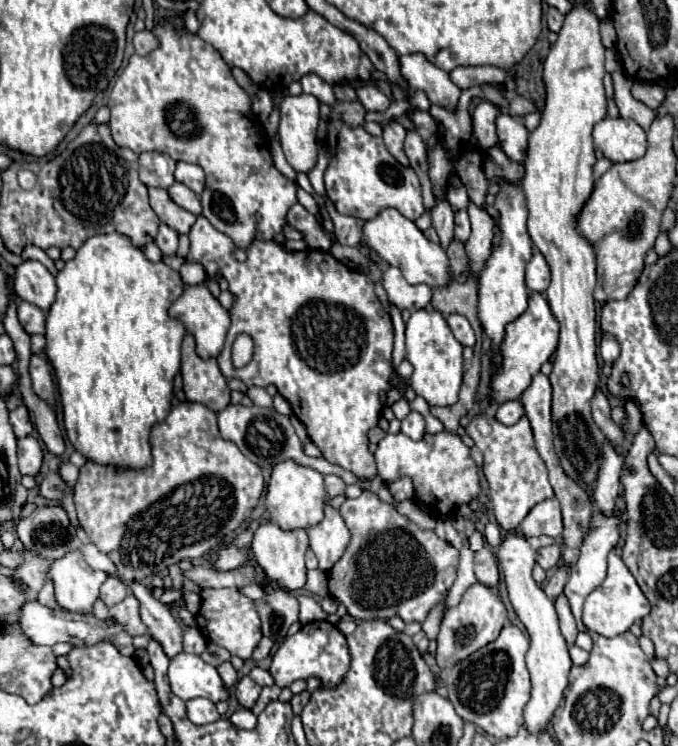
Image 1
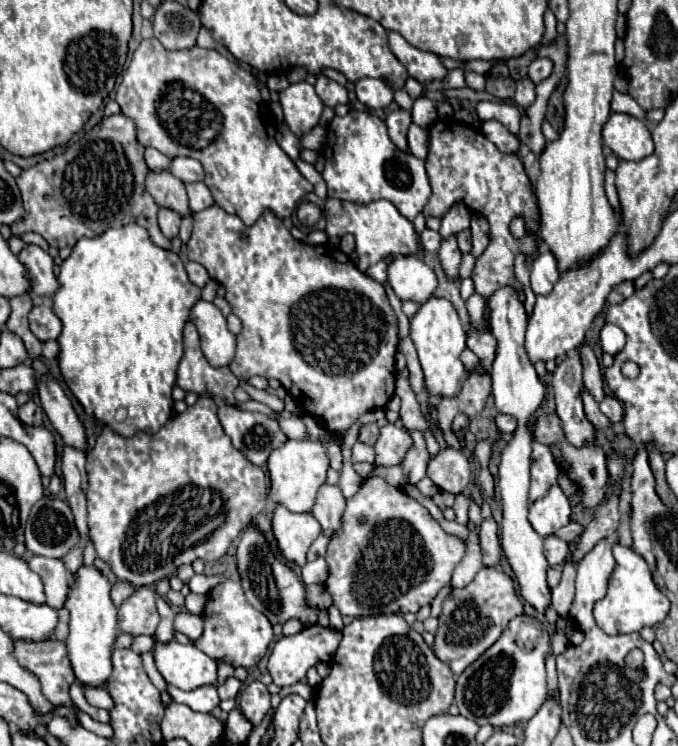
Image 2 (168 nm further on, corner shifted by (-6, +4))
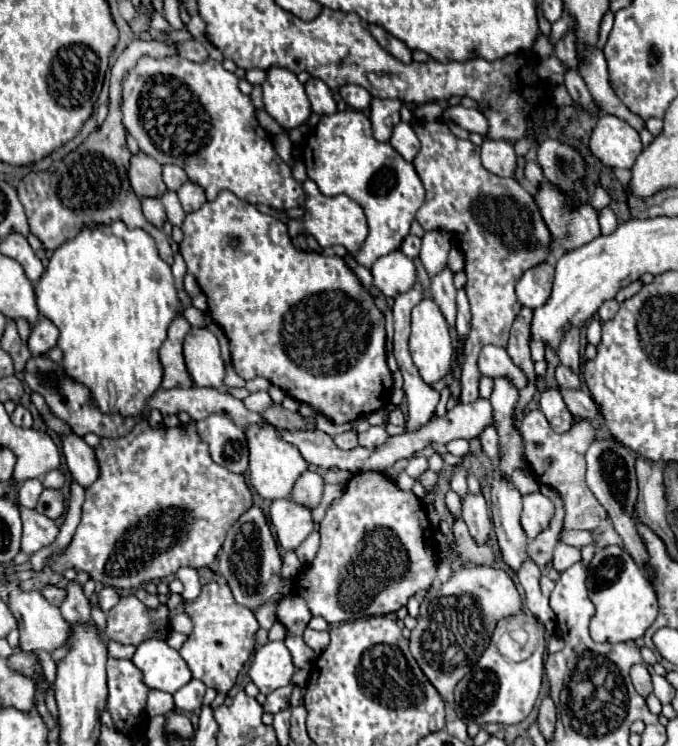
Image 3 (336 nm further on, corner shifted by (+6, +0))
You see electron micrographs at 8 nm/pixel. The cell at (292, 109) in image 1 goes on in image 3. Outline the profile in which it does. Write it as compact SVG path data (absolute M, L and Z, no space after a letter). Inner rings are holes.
M270 67L266 71L262 91L264 109L288 131L302 125L312 113L304 85L284 67Z

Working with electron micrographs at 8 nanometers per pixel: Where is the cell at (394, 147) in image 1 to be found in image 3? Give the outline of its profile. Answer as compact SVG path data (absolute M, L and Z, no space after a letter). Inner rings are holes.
M372 99L370 103L370 123L372 133L378 141L388 141L392 129L400 123L400 99Z

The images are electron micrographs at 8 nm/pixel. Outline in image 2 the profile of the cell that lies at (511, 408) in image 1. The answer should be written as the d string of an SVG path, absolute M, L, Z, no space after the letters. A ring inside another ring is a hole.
M498 413L496 415L496 425L500 431L504 433L512 433L516 429L516 419L512 419L512 415L504 415L504 413Z

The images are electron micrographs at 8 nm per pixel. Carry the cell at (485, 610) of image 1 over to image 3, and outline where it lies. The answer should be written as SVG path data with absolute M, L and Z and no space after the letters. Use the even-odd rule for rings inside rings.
M484 565L462 567L446 583L428 589L420 605L418 625L410 635L410 653L450 707L454 707L456 683L478 663L498 619L516 615L520 609L520 593L504 569Z

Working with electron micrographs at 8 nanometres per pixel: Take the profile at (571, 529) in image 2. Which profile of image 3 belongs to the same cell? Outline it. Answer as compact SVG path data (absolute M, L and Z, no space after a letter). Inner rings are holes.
M562 531L560 541L582 549L584 545L590 545L594 541L594 535L590 531Z

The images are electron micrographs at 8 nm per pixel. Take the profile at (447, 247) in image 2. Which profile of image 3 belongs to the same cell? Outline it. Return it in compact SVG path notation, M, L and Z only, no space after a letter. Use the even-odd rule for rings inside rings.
M444 269L440 275L432 279L432 299L438 303L444 319L448 321L450 327L454 327L456 321L456 287L452 283L452 273L450 269Z

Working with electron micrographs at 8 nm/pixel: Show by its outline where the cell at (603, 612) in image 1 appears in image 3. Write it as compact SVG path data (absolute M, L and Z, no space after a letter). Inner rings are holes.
M604 547L596 551L590 561L590 573L586 577L588 597L596 607L596 615L590 623L590 635L600 643L636 641L654 623L658 615L658 601L652 583L638 569L634 559L622 547Z

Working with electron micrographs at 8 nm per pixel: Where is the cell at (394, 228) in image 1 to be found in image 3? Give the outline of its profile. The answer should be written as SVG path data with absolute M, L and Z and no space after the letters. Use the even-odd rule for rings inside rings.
M312 179L304 181L304 193L306 193L306 203L304 203L304 215L300 219L290 219L288 221L288 231L292 237L296 235L312 235L320 247L330 247L330 245L344 245L350 253L358 251L360 245L364 243L368 235L368 225L366 225L366 215L360 209L358 203L348 199L348 195L334 195L334 197L324 197L320 195L316 183Z

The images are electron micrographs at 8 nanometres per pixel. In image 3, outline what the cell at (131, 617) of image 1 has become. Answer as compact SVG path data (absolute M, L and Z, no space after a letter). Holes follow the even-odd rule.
M136 595L122 597L106 617L106 639L124 645L140 645L146 639L166 639L170 635L168 607L160 605L152 611Z

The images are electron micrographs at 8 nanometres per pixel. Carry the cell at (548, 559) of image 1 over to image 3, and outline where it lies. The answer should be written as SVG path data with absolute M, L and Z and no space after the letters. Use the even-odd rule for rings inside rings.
M540 485L540 491L550 497L556 505L556 515L552 517L550 521L550 527L546 531L542 531L538 537L534 537L530 543L528 543L528 557L538 565L538 567L544 567L552 561L552 555L554 555L554 547L556 543L560 541L560 531L562 531L562 519L564 519L564 509L562 509L562 501L558 497L558 493L546 485Z

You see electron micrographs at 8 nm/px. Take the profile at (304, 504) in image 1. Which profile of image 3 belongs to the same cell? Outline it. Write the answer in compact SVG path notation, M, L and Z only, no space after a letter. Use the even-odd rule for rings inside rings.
M268 421L260 423L260 427L246 427L244 429L248 439L248 451L250 451L250 483L252 487L264 497L264 499L290 499L290 491L296 483L296 479L308 469L308 463L292 447L292 443L284 443L280 439L280 431L272 427Z

